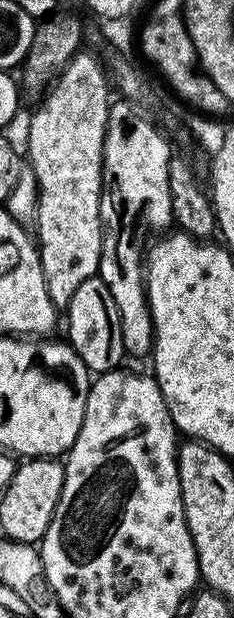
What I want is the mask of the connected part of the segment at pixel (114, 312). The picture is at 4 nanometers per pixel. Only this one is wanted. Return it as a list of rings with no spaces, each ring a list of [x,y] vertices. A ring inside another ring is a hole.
[[[87,279],[78,285],[74,297],[70,297],[70,305],[66,309],[68,315],[67,342],[78,353],[81,361],[87,365],[89,372],[103,373],[117,370],[126,359],[122,345],[122,321],[118,313],[118,305],[114,305],[114,296],[106,289],[106,281]]]

